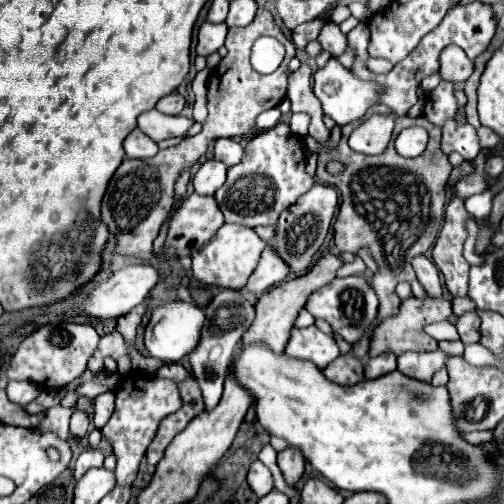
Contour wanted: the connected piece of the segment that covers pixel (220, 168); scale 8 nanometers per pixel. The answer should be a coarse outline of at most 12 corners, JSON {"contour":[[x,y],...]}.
{"contour":[[210,159],[192,179],[194,191],[214,195],[226,181],[226,167]]}

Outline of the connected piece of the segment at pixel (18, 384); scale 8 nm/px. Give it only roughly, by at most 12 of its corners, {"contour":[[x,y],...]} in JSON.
{"contour":[[10,381],[6,387],[10,401],[28,405],[38,397],[38,385]]}

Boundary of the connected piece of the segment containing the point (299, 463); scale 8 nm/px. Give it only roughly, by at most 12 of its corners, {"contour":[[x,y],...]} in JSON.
{"contour":[[288,447],[278,453],[286,483],[294,487],[304,473],[304,455]]}

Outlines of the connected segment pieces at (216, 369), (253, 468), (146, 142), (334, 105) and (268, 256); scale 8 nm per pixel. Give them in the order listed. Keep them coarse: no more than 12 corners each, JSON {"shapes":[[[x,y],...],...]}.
{"shapes":[[[244,291],[204,309],[190,355],[206,411],[218,405],[230,359],[254,321]],[[260,461],[246,477],[256,497],[272,491],[272,473]],[[140,129],[124,139],[130,159],[148,159],[158,153],[158,145]],[[334,57],[314,73],[324,115],[340,127],[378,103],[380,87]],[[270,245],[262,251],[246,291],[264,293],[282,283],[290,269]]]}

